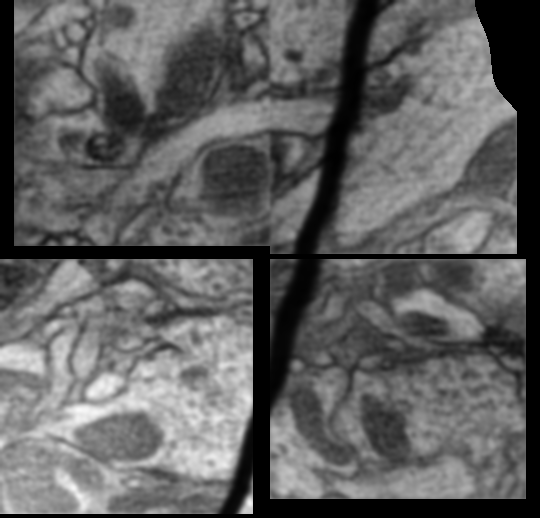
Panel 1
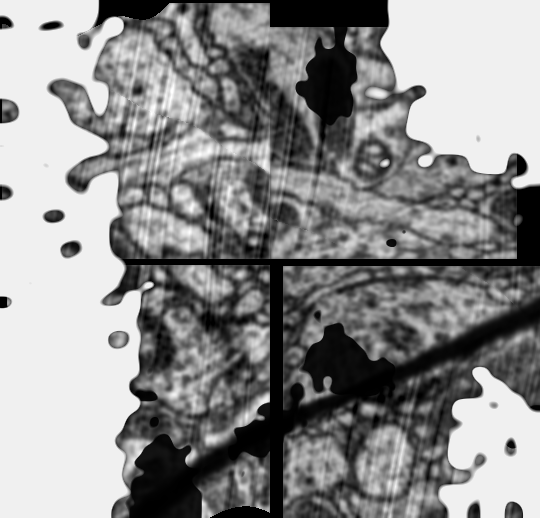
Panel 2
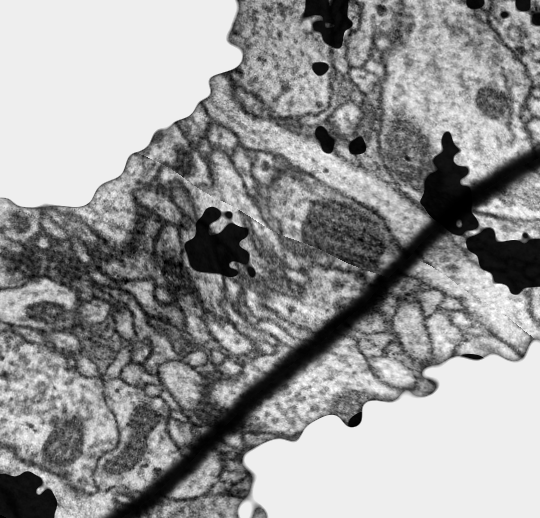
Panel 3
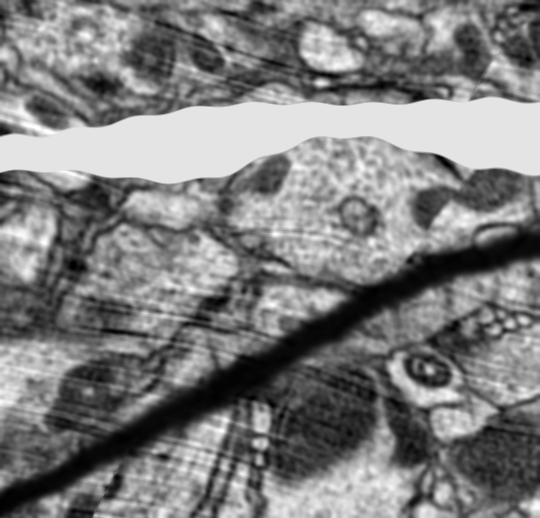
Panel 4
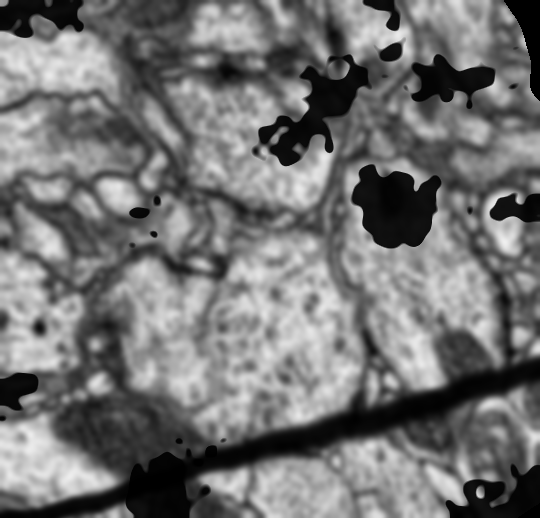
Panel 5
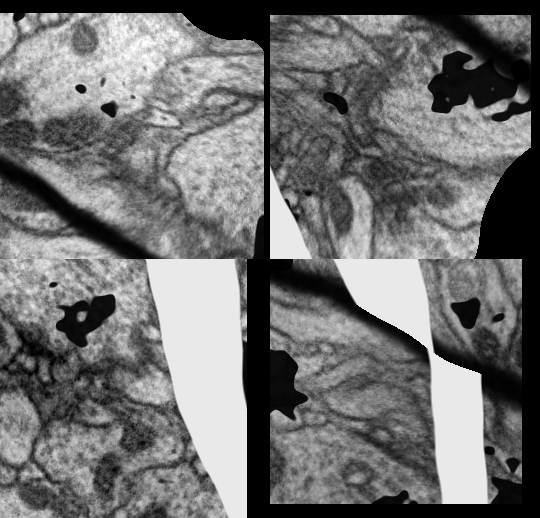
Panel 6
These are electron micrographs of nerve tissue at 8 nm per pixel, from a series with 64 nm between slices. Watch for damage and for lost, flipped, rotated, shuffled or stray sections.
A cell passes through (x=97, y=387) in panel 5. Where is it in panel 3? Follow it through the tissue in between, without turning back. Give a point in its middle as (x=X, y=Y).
(x=344, y=119)

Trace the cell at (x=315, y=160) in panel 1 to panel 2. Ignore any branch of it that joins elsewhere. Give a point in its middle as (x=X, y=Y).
(x=158, y=195)

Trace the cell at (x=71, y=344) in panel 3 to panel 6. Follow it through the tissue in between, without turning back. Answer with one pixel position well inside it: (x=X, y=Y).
(x=311, y=204)

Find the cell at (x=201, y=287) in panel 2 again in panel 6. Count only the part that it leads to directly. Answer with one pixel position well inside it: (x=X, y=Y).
(x=314, y=51)

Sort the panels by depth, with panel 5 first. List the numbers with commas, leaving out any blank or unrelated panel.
5, 4, 2, 1, 3, 6

